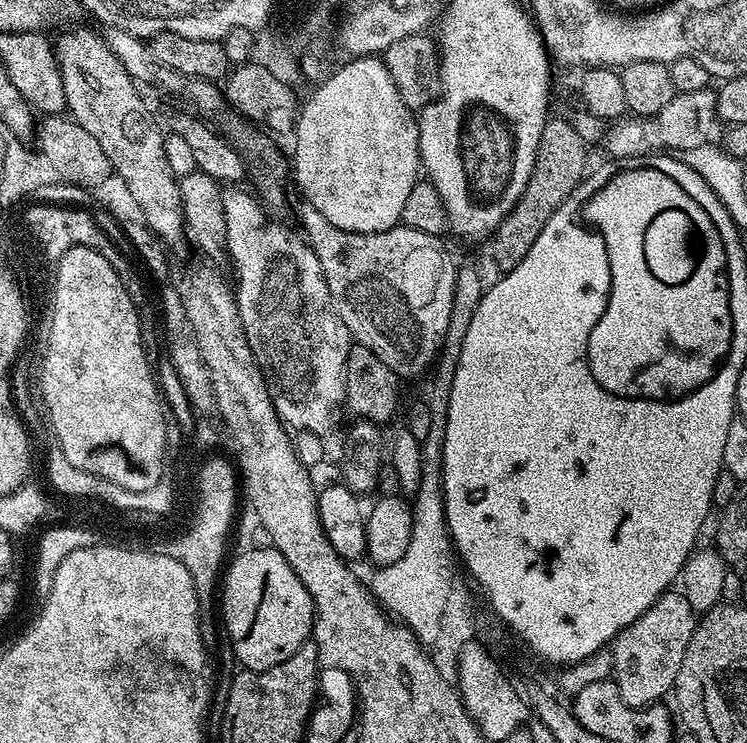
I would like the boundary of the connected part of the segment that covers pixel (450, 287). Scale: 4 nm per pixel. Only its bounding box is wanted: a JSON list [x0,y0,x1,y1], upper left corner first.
[296,198,457,378]

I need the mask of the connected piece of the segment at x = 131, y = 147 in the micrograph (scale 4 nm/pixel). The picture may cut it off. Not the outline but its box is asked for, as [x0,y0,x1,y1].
[55,28,186,253]

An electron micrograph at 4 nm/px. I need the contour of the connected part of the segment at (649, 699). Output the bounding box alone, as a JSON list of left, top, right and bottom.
[610,590,698,708]

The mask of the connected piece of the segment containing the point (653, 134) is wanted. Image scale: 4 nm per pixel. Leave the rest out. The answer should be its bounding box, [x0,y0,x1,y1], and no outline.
[602,87,718,160]

